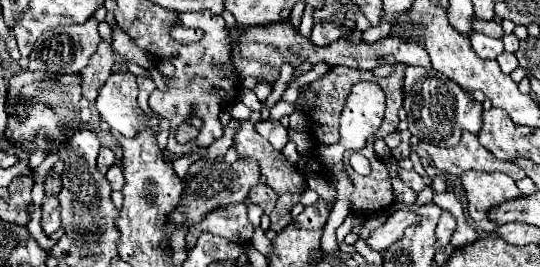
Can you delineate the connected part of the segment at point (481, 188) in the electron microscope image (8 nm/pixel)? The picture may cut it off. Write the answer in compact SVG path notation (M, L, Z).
M468 171L460 179L468 197L468 213L476 227L482 229L484 233L494 233L498 227L488 219L488 211L492 207L524 195L516 187L516 183L504 173Z

